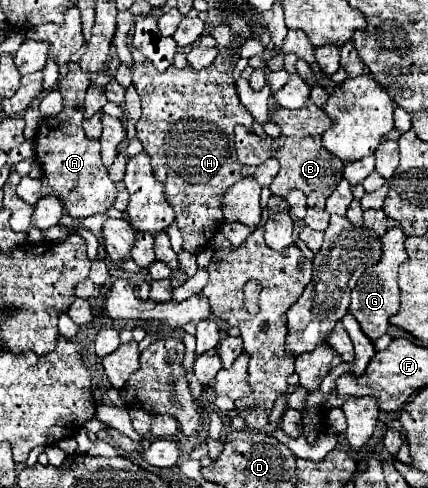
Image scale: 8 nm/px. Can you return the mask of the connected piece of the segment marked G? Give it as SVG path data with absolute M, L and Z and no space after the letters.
M400 226L390 228L384 236L382 236L382 254L380 254L380 262L376 262L374 266L370 266L360 280L356 282L354 290L352 290L352 300L350 300L350 312L352 316L360 322L364 334L370 340L376 340L378 336L382 336L388 328L388 318L392 314L396 314L398 306L400 306L400 288L398 288L398 268L402 262L408 260L406 248L404 248L404 232Z

